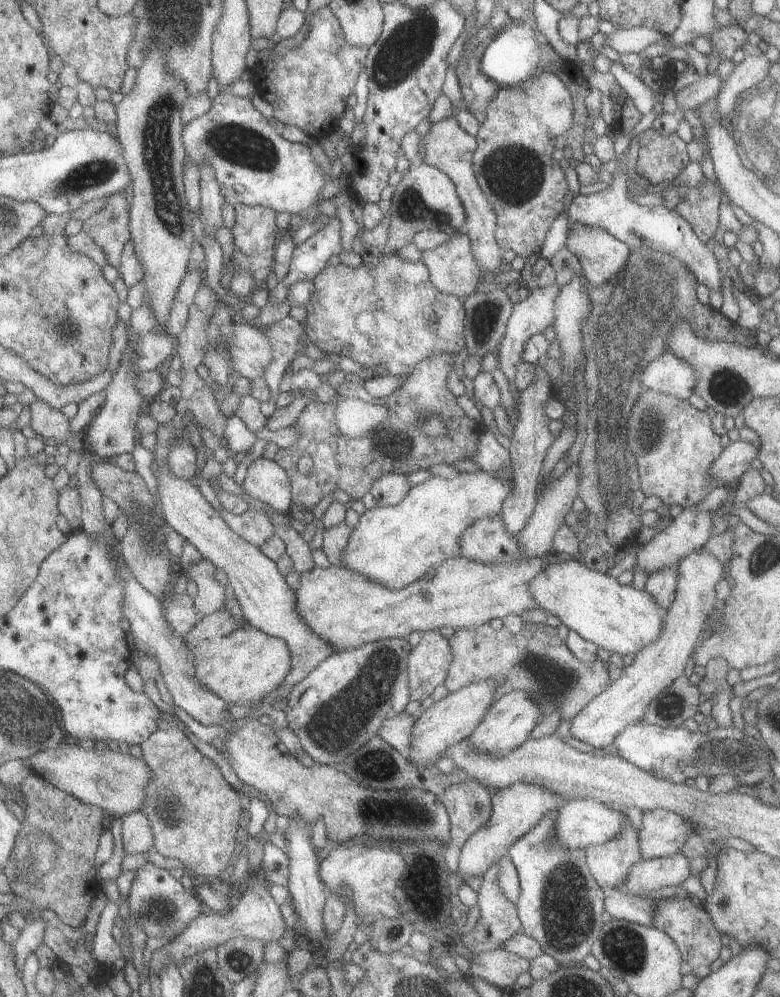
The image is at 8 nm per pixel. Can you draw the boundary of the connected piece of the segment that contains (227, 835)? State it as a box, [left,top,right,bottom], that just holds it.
[142,725,242,881]

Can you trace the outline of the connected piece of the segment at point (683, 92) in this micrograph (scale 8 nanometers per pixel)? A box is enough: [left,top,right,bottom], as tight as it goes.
[675,74,723,111]

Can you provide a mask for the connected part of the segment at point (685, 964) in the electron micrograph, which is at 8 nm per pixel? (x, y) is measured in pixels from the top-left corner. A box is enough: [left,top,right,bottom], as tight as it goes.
[653,895,722,979]

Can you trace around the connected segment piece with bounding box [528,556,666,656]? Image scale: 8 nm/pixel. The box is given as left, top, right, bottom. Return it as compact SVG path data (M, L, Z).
M552 556L551 561L538 576L528 582L528 590L537 608L548 615L557 616L570 631L576 632L584 640L597 644L610 653L636 654L659 637L666 611L644 589L636 590L632 585L623 585L618 579L581 564L578 558Z

